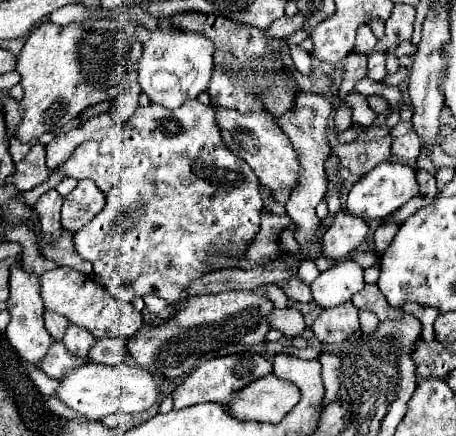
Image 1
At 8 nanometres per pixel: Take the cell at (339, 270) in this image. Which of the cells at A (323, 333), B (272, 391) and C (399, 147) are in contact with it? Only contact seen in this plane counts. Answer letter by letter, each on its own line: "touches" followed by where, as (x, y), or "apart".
A: touches (335, 305)
B: apart
C: apart

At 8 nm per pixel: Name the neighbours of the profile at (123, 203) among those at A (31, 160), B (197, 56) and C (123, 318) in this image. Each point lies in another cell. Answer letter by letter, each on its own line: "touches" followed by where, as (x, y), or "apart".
A: apart
B: touches (169, 108)
C: touches (115, 297)

